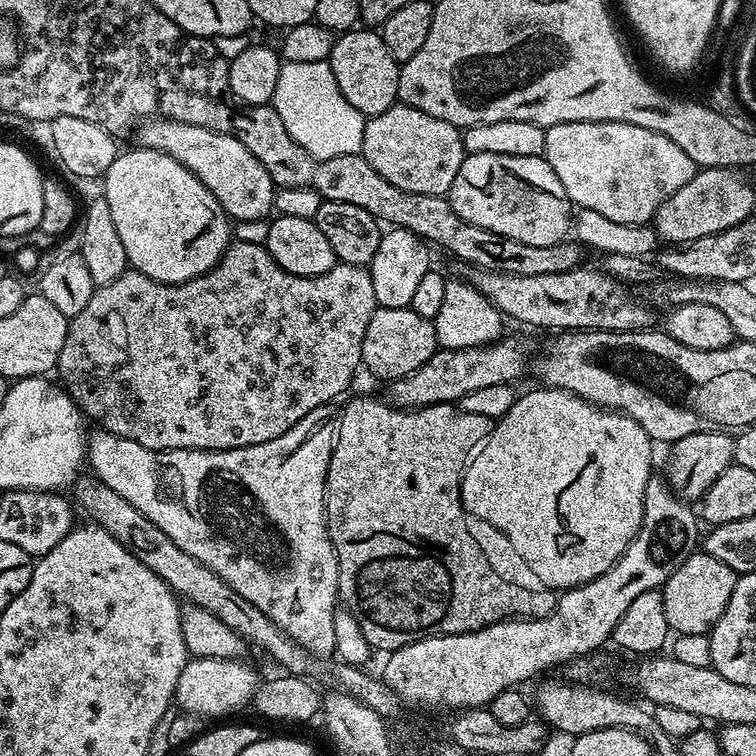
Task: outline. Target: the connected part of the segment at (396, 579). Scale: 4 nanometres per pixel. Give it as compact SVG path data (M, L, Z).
M352 400L341 416L339 413L324 494L328 536L338 558L339 599L362 626L373 650L401 648L405 638L477 632L513 618L546 618L556 608L555 591L507 584L492 569L487 554L468 529L470 520L460 501L460 480L470 457L488 441L493 427L493 417L466 414L455 403L401 410L380 400Z

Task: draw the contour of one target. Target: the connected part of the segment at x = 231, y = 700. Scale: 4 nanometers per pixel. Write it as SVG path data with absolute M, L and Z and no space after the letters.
M210 656L189 659L182 674L178 674L174 700L179 711L193 712L205 718L228 718L231 712L238 711L243 704L247 705L258 687L258 679L252 673L251 666L244 662L240 658L223 660Z

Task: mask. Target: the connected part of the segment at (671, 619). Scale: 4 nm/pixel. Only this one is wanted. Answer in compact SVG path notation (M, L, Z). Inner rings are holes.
M703 550L693 552L682 566L674 570L674 574L670 574L662 589L669 629L682 635L709 635L726 610L726 602L734 592L737 579L738 574L730 570L726 562L718 562L718 558Z

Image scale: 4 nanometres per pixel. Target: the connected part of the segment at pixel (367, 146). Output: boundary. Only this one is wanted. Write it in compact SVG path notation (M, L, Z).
M397 102L365 123L362 155L370 162L370 166L374 166L374 170L378 170L378 174L382 174L382 178L386 178L386 182L394 182L398 190L406 190L410 194L447 197L454 177L458 175L458 166L462 166L466 153L461 129L442 118L434 118L434 114L426 114L420 108Z

